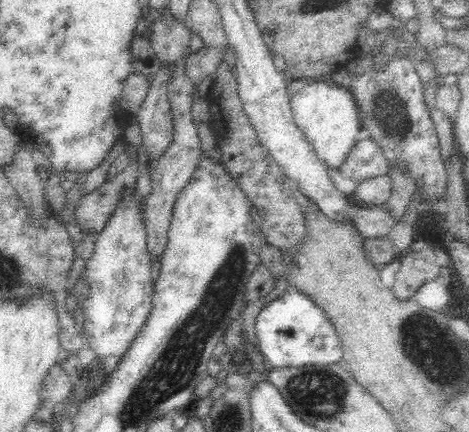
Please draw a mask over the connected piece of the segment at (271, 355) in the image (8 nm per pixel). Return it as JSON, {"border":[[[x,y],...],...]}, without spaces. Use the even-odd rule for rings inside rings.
{"border":[[[289,289],[258,314],[256,335],[269,368],[327,366],[341,360],[342,342],[325,313],[297,289]]]}

